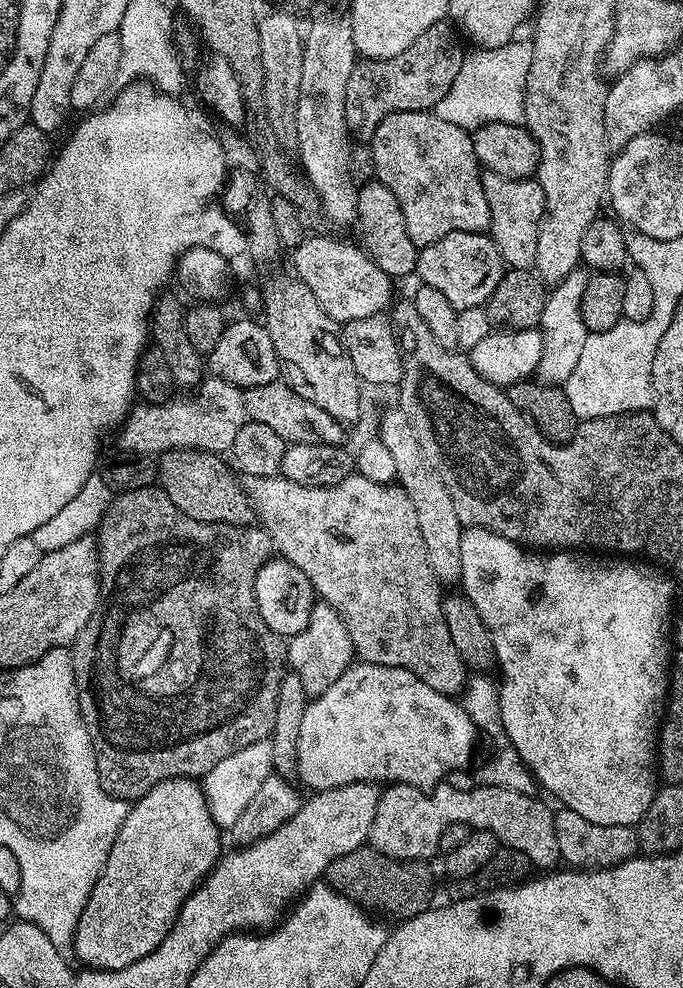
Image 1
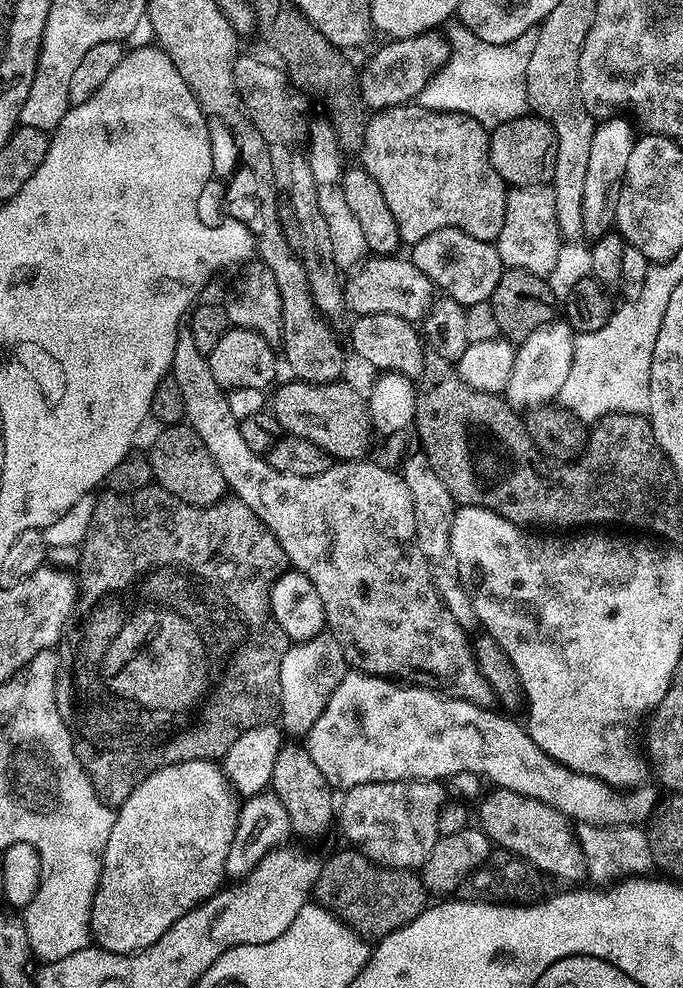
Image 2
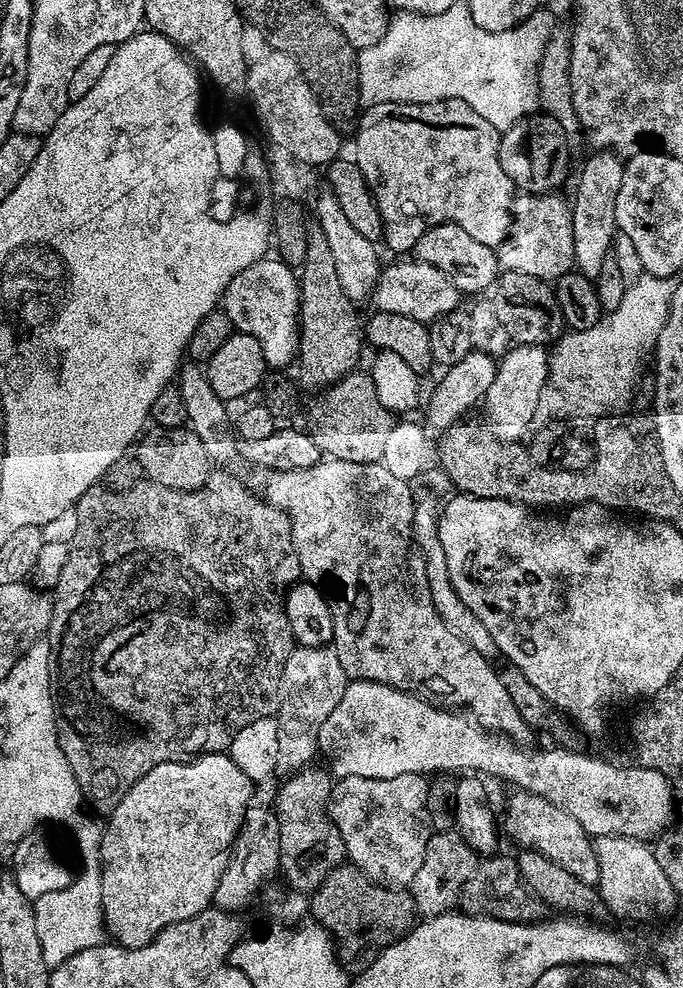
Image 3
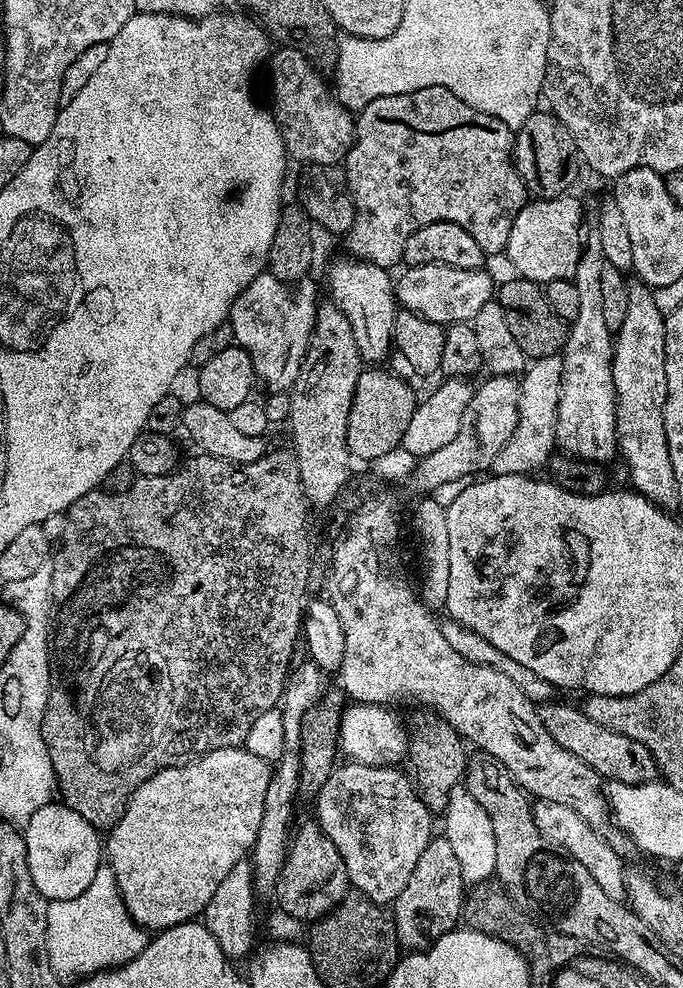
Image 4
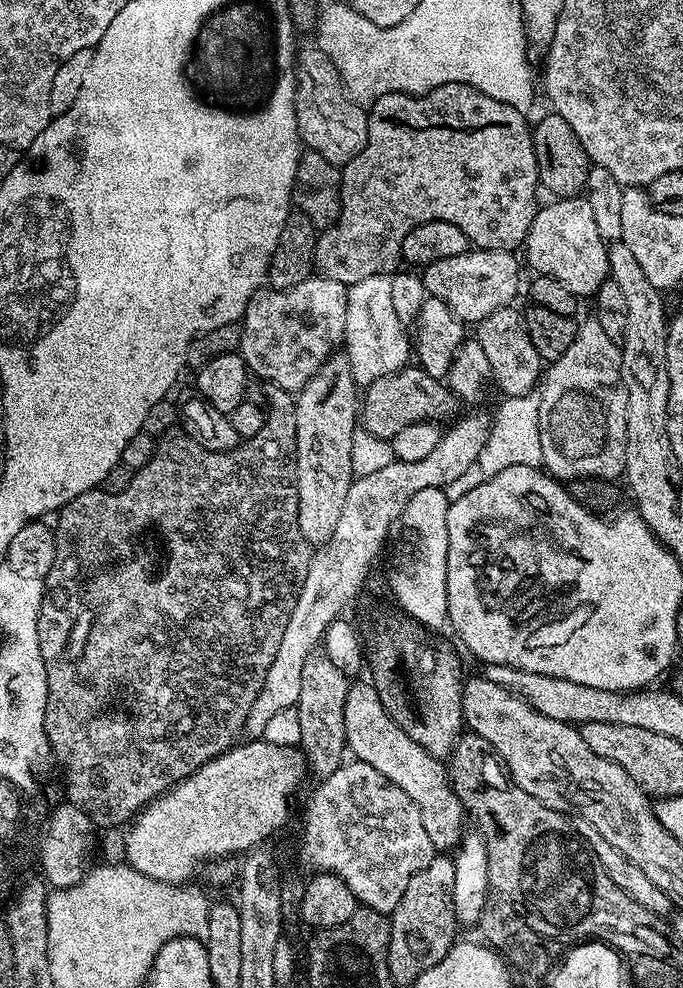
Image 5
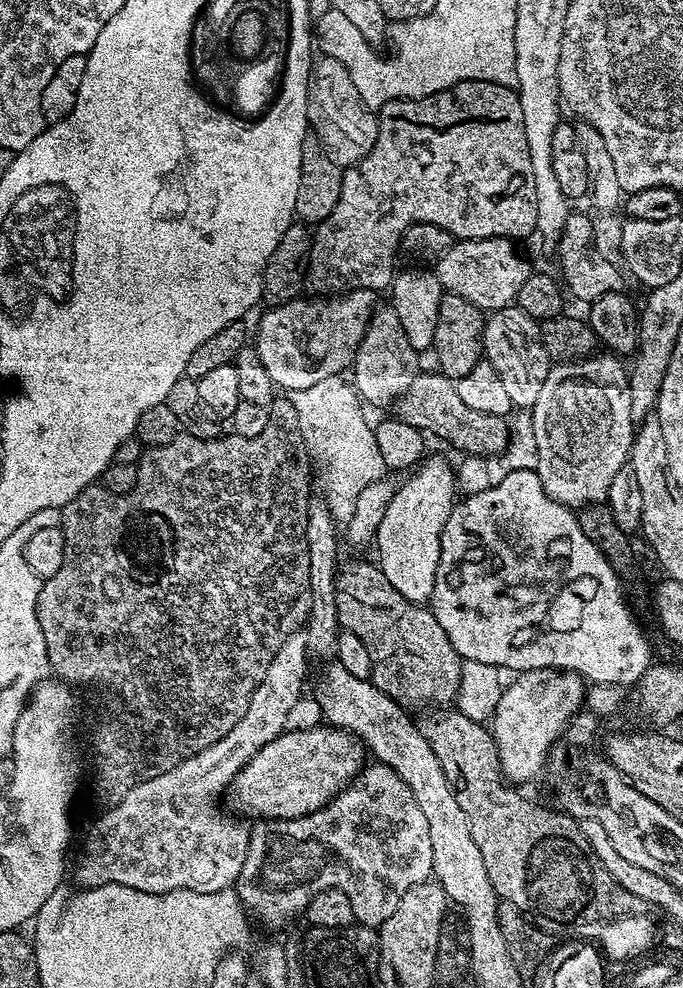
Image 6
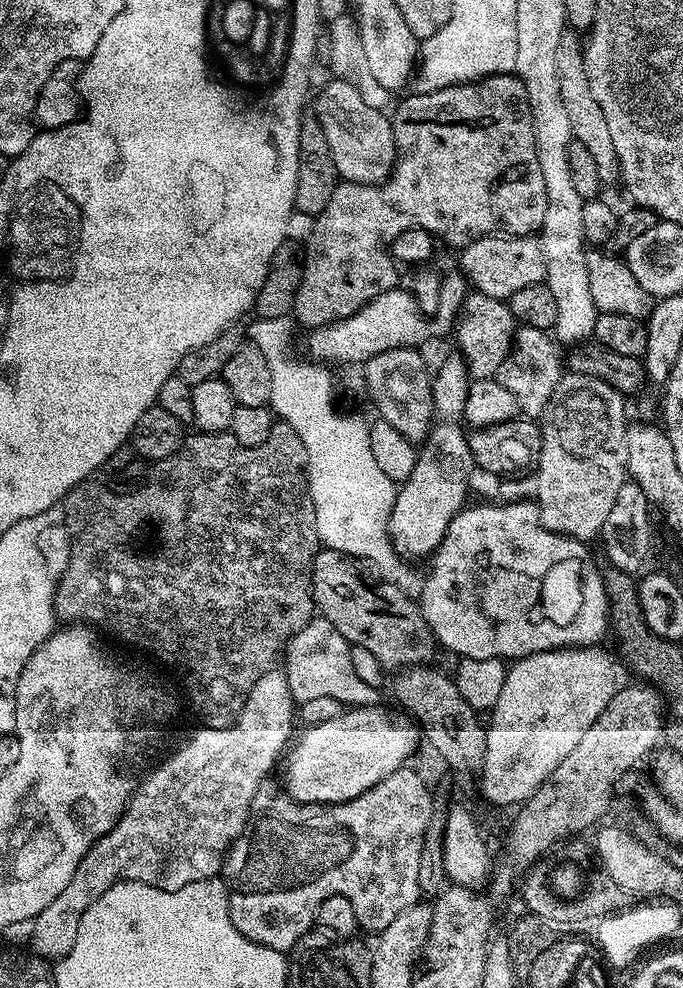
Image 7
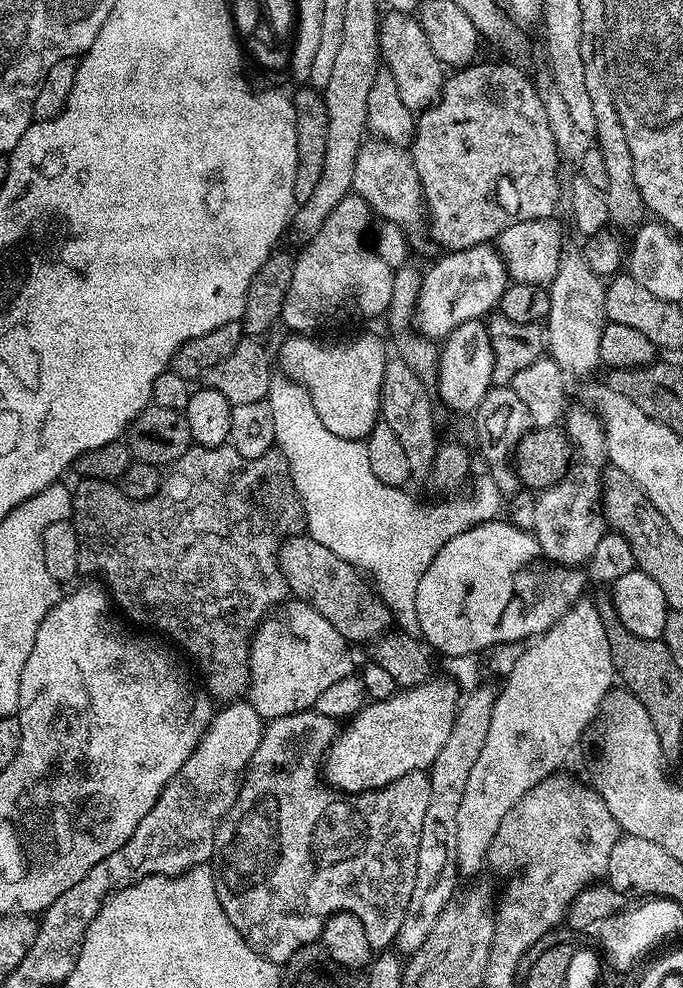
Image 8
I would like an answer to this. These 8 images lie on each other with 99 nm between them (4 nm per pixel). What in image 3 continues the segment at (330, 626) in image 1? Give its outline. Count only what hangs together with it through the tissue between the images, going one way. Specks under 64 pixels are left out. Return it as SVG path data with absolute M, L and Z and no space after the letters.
M293 647L290 658L286 658L286 666L282 670L280 708L274 717L278 722L277 773L294 773L300 768L309 767L315 761L312 759L317 759L322 722L330 718L330 713L334 706L338 706L349 683L348 676L342 670L342 662L338 662L335 647Z

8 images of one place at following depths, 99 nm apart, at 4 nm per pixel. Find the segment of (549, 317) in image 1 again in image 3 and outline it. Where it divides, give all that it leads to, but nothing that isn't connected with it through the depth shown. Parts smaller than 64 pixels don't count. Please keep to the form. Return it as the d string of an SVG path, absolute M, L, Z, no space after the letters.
M517 344L499 357L494 382L490 382L490 390L486 390L482 401L488 428L497 441L520 442L529 435L528 427L536 420L538 398L548 378L548 357L549 353L539 344Z

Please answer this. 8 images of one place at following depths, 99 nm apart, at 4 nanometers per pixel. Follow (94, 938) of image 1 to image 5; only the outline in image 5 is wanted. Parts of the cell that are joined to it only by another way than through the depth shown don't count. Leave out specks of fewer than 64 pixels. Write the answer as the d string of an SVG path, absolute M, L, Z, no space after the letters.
M262 738L247 742L249 744L237 743L221 756L215 756L136 813L130 826L130 839L127 837L124 842L125 853L130 853L131 868L162 884L184 886L191 881L188 879L195 874L201 858L232 856L234 852L247 854L263 845L271 832L278 831L287 822L292 795L299 790L304 774L306 776L304 753L299 747L274 746Z

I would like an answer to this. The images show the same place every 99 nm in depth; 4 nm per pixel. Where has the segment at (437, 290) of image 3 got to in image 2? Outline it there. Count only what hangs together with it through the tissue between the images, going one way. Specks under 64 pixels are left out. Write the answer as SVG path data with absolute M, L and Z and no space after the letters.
M393 254L365 259L355 269L357 272L348 281L343 281L343 303L348 304L352 314L398 314L398 318L413 322L423 317L432 305L434 285L428 281L426 274L422 274L422 270L418 270L418 266L412 264L411 259L399 260L400 258L399 255Z

